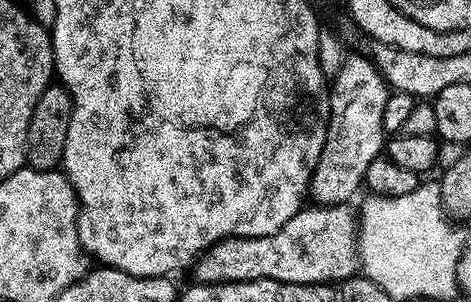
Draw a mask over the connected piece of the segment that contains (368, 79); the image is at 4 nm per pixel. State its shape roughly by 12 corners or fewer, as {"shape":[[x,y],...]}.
{"shape":[[348,56],[311,176],[316,205],[348,204],[381,153],[389,86]]}

